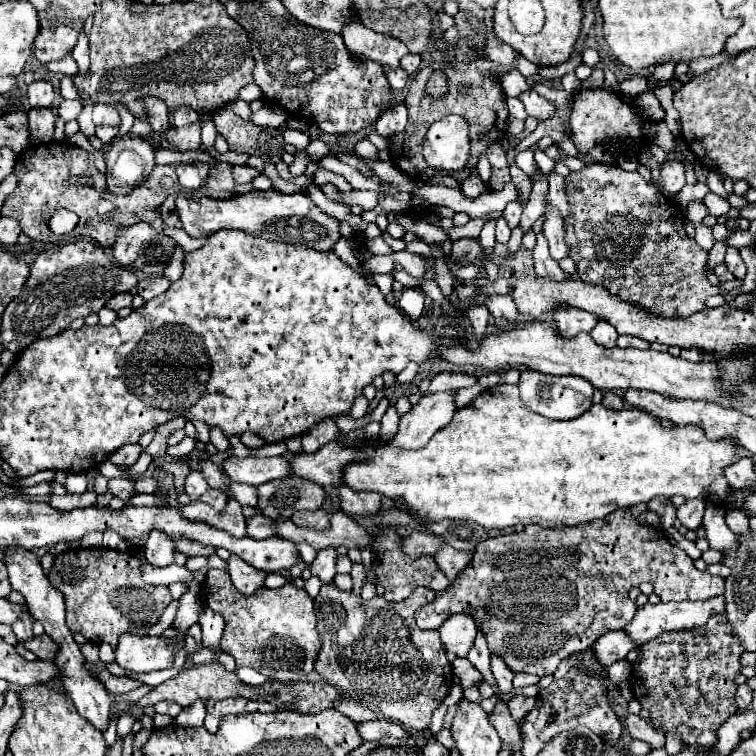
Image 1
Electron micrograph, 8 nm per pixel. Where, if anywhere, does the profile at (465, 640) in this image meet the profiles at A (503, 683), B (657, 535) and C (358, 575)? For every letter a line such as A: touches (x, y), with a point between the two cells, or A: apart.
A: apart
B: touches (464, 613)
C: apart

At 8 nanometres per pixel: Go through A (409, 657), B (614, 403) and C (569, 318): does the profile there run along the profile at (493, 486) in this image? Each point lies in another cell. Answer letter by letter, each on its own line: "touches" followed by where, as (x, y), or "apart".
A: apart
B: touches (612, 409)
C: apart

